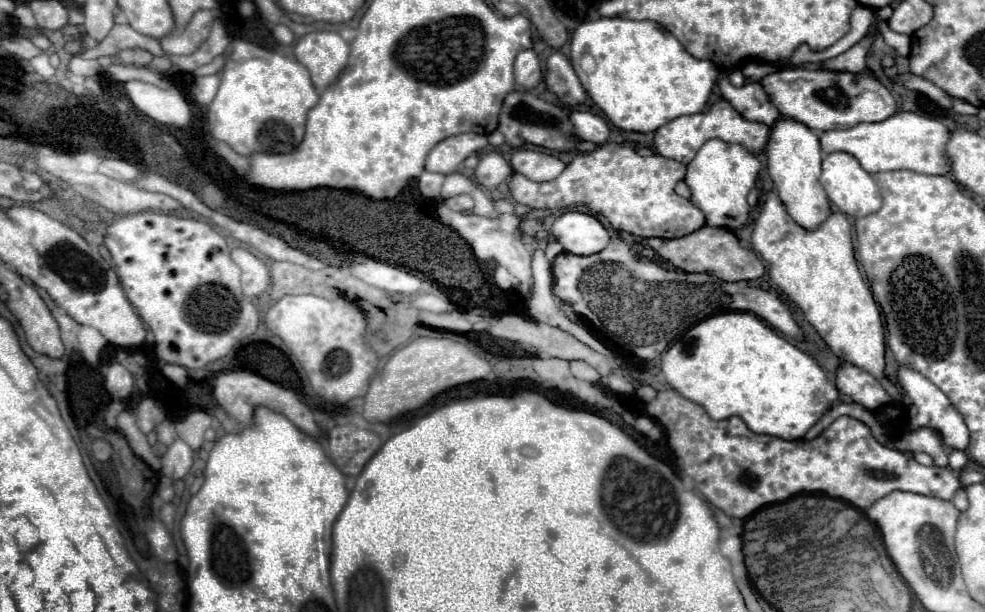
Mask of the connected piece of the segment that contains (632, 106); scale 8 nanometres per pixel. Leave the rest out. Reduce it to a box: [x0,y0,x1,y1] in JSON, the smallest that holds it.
[571,20,719,132]

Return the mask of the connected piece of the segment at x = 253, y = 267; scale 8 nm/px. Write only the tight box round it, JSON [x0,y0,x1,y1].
[231,248,269,298]

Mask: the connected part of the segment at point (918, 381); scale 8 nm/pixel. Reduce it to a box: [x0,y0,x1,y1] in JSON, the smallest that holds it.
[897,366,969,450]

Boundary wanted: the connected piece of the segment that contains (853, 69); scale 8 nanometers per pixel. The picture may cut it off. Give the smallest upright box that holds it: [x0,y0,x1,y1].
[823,28,877,74]

